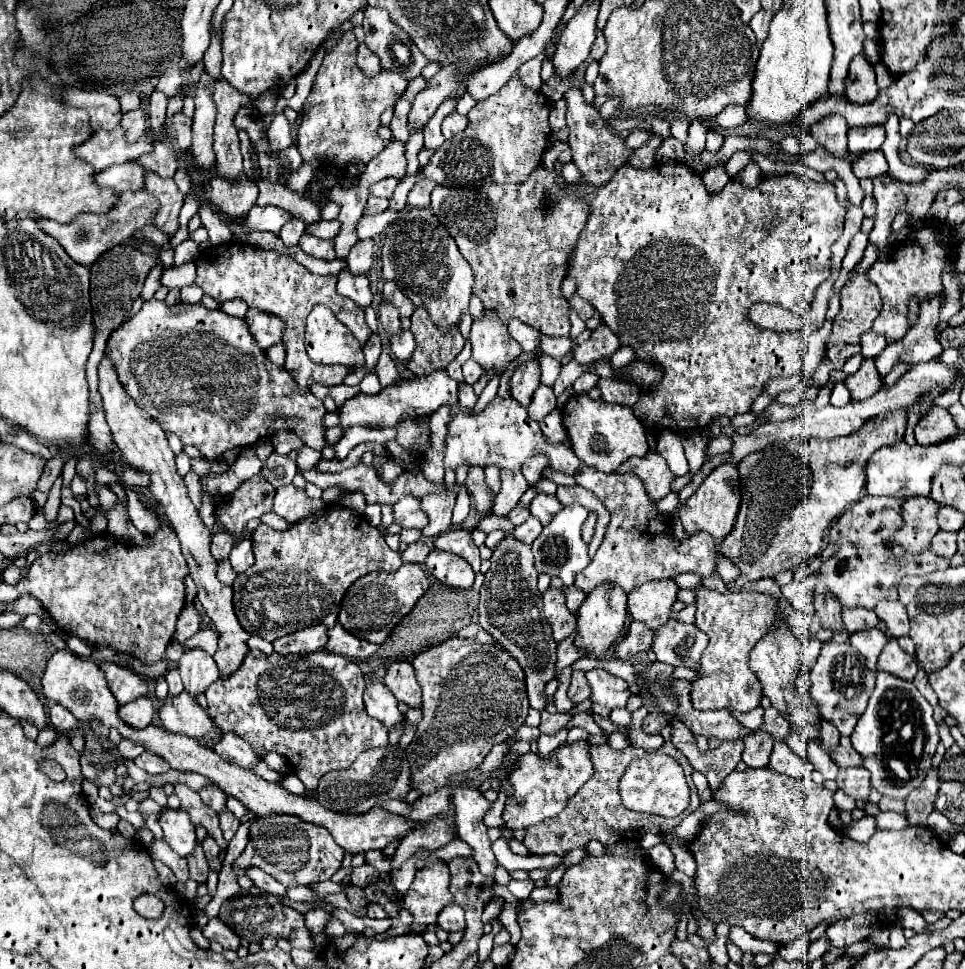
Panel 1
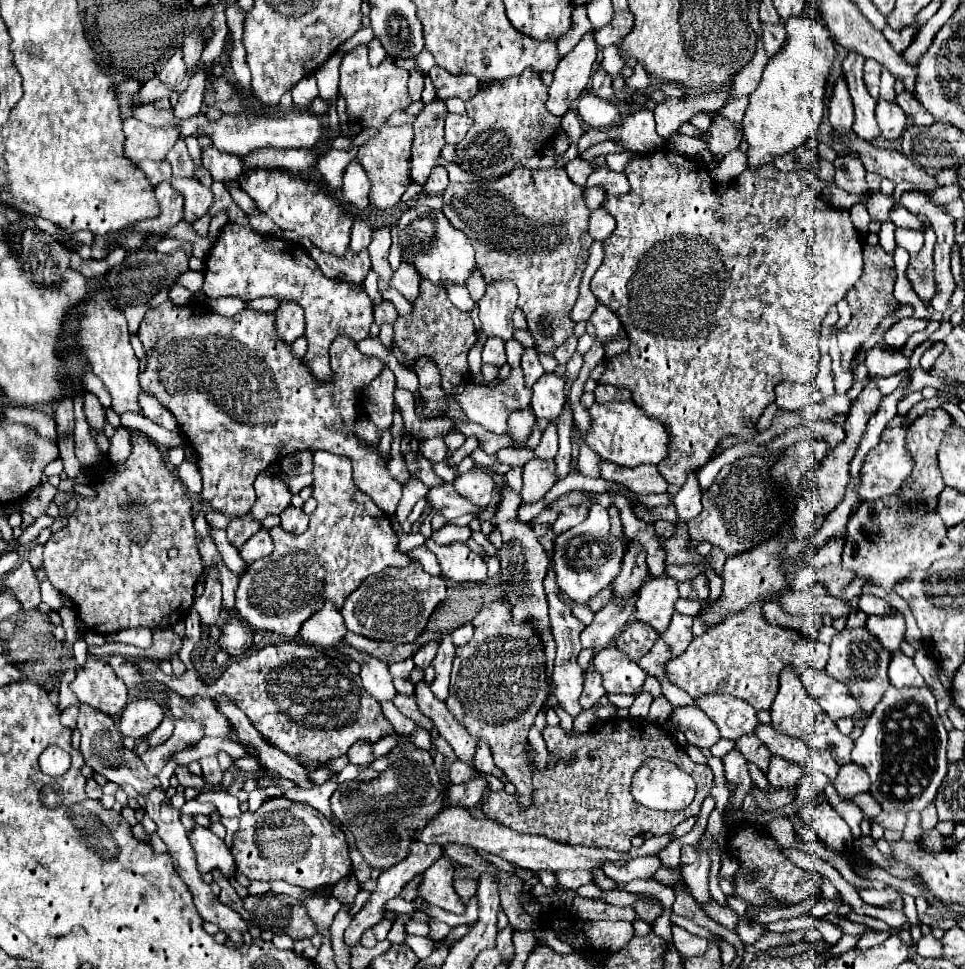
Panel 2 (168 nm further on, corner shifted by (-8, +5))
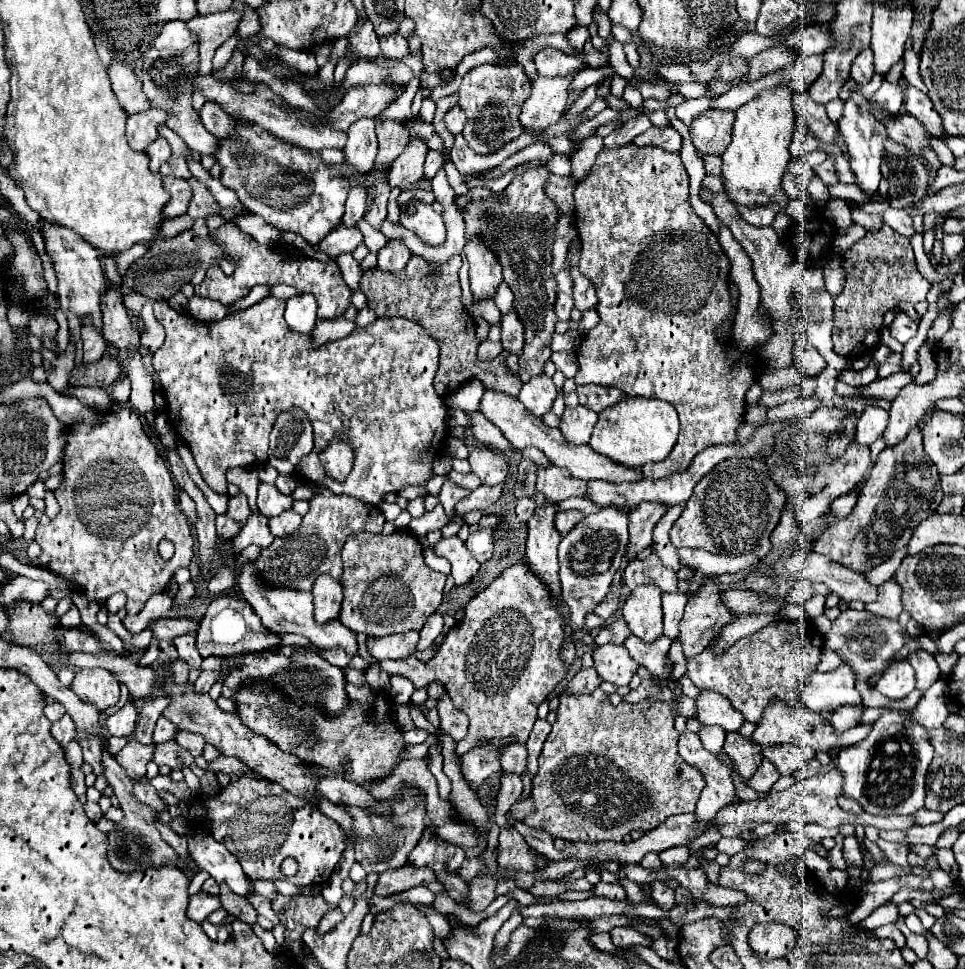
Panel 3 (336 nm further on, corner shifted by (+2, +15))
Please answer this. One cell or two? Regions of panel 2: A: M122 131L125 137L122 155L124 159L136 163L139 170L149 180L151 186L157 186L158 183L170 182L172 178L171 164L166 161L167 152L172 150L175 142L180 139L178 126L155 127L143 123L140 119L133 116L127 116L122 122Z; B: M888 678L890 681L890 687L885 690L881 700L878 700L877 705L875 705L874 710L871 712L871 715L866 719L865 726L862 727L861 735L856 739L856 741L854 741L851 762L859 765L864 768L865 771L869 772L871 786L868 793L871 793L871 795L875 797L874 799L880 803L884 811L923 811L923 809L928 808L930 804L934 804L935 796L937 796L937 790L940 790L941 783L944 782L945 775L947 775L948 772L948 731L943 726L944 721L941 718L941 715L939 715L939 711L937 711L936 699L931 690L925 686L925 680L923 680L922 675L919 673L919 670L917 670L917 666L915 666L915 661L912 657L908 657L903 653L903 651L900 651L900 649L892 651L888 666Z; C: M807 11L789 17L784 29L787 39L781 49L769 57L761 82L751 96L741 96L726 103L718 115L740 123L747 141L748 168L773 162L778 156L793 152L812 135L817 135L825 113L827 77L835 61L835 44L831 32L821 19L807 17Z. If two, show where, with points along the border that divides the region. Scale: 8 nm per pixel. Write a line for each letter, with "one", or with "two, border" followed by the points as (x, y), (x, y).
A: two, border (165, 160), (143, 159), (137, 164)
B: two, border (890, 685), (893, 684), (898, 687), (924, 686)
C: two, border (749, 96), (744, 110), (742, 123)

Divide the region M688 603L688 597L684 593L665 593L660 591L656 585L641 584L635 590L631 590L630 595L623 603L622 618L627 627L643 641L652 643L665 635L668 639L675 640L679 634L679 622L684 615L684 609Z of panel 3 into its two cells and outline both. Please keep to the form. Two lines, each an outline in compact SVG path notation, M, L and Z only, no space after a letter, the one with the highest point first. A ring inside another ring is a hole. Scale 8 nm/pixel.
M641 584L631 590L621 611L632 635L643 643L652 643L662 637L662 591L656 585Z
M662 592L663 635L675 640L679 634L679 622L684 615L688 597L684 593Z

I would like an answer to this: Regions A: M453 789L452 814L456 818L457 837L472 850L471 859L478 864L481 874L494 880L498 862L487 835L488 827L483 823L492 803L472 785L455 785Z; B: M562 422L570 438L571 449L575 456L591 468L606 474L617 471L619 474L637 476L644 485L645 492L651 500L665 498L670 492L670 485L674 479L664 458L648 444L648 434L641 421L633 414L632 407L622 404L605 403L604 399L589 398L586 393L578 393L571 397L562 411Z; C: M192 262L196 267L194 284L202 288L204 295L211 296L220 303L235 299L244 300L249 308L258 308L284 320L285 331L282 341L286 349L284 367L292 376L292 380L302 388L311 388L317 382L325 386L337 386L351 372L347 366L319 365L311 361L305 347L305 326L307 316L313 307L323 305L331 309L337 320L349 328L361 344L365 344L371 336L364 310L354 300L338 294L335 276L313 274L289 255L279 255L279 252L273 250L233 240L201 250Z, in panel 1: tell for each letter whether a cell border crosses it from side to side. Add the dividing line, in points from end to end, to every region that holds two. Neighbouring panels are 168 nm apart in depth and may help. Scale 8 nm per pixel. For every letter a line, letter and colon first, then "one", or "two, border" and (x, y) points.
A: one
B: two, border (651, 449), (644, 455), (629, 457), (617, 470)
C: one

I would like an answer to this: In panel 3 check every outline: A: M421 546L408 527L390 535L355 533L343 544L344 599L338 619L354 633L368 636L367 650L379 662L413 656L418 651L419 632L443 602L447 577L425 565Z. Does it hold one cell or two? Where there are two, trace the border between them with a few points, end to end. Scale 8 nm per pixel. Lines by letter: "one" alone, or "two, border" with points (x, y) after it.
A: two, border (418, 632), (415, 630), (387, 634), (385, 636), (368, 637)

